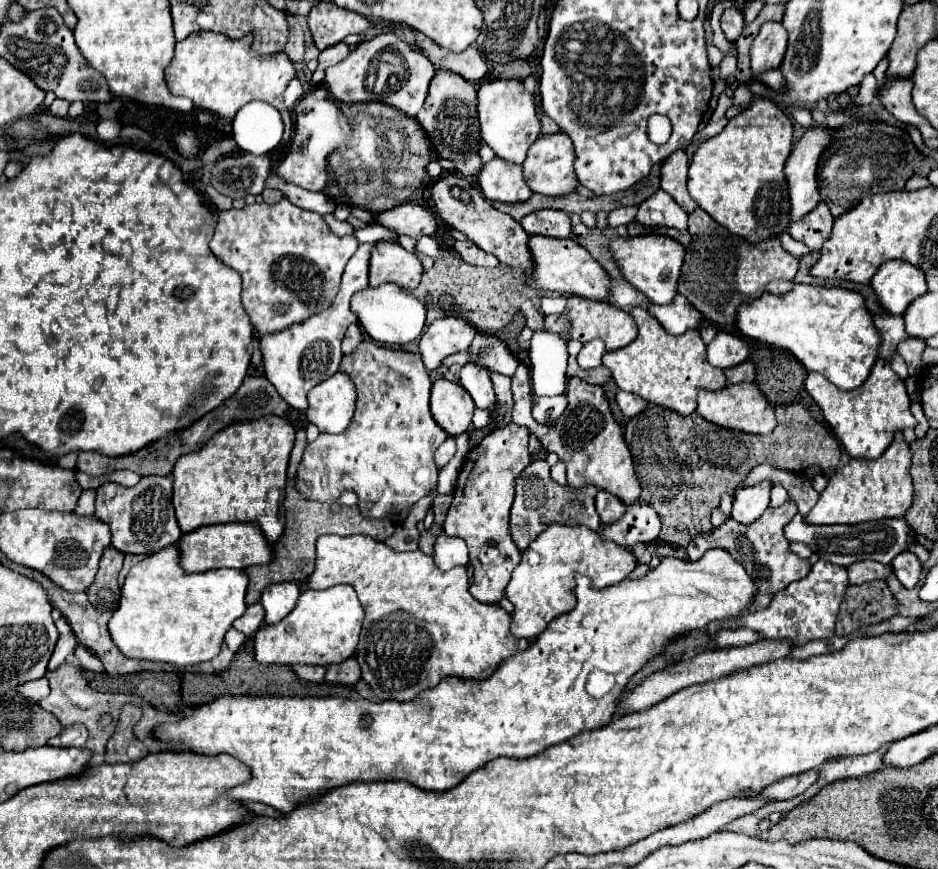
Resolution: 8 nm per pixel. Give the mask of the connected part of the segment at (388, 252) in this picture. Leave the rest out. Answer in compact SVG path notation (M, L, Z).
M379 241L371 253L369 285L381 287L383 283L395 283L405 291L417 289L421 281L423 265L415 253L403 249L397 241Z

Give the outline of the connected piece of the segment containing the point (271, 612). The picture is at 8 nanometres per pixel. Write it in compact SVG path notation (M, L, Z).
M295 581L275 583L263 591L261 603L265 607L265 623L279 623L289 615L301 595L301 589Z

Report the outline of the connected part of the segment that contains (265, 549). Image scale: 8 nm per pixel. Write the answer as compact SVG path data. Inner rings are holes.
M227 523L227 525L207 525L191 533L185 533L179 541L179 565L185 573L205 573L211 569L231 567L245 569L257 563L271 561L271 547L257 525L251 523Z

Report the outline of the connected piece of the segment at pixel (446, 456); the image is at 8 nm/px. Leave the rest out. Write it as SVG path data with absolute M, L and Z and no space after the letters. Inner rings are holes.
M447 437L445 443L435 451L435 465L437 465L437 469L443 469L451 461L453 455L455 455L455 439Z

